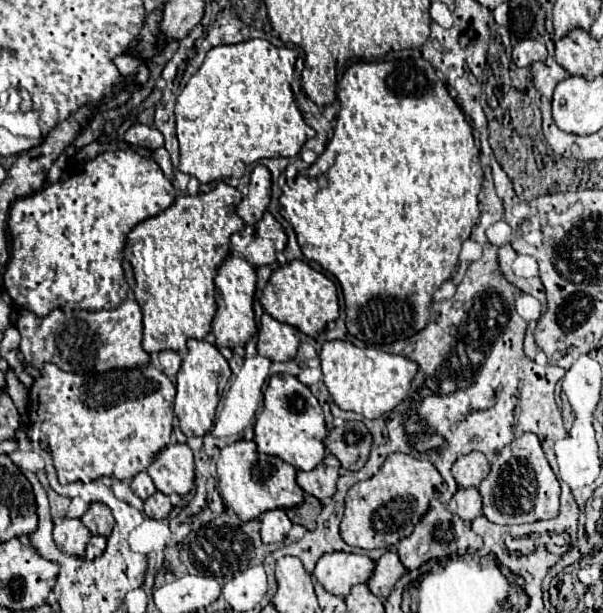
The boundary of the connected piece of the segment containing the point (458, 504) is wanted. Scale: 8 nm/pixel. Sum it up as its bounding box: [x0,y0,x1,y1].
[449,488,481,522]

